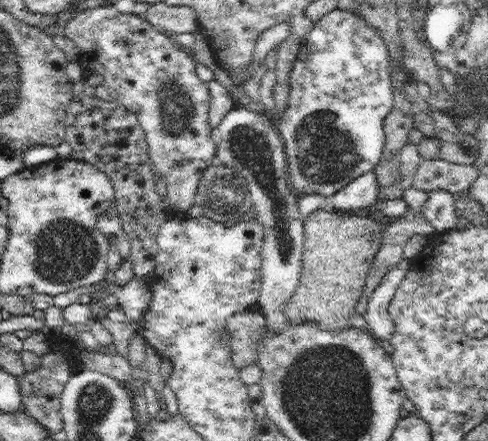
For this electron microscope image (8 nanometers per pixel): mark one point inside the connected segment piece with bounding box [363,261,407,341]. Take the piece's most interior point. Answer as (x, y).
(380, 324)

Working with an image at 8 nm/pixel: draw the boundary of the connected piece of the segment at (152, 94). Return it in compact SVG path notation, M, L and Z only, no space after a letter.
M114 5L87 6L81 9L61 32L76 44L79 50L77 62L82 66L82 72L88 76L101 76L104 80L96 88L95 96L114 101L137 115L144 129L149 160L158 177L165 180L169 206L176 213L184 214L193 206L200 179L214 162L217 150L209 122L209 84L198 78L195 70L198 62L180 49L171 35L162 30L158 31L152 23L134 13L118 12Z

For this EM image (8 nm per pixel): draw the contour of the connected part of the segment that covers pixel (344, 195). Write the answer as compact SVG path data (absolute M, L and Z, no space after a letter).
M373 171L360 175L345 188L335 192L328 199L328 208L334 211L342 211L359 214L362 210L373 209L378 201L379 188L376 175Z

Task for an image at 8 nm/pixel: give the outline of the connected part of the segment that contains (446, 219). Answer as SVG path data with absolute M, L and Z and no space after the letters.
M434 189L427 192L428 199L423 207L424 219L434 228L436 233L446 233L457 228L455 210L456 195L444 189Z

